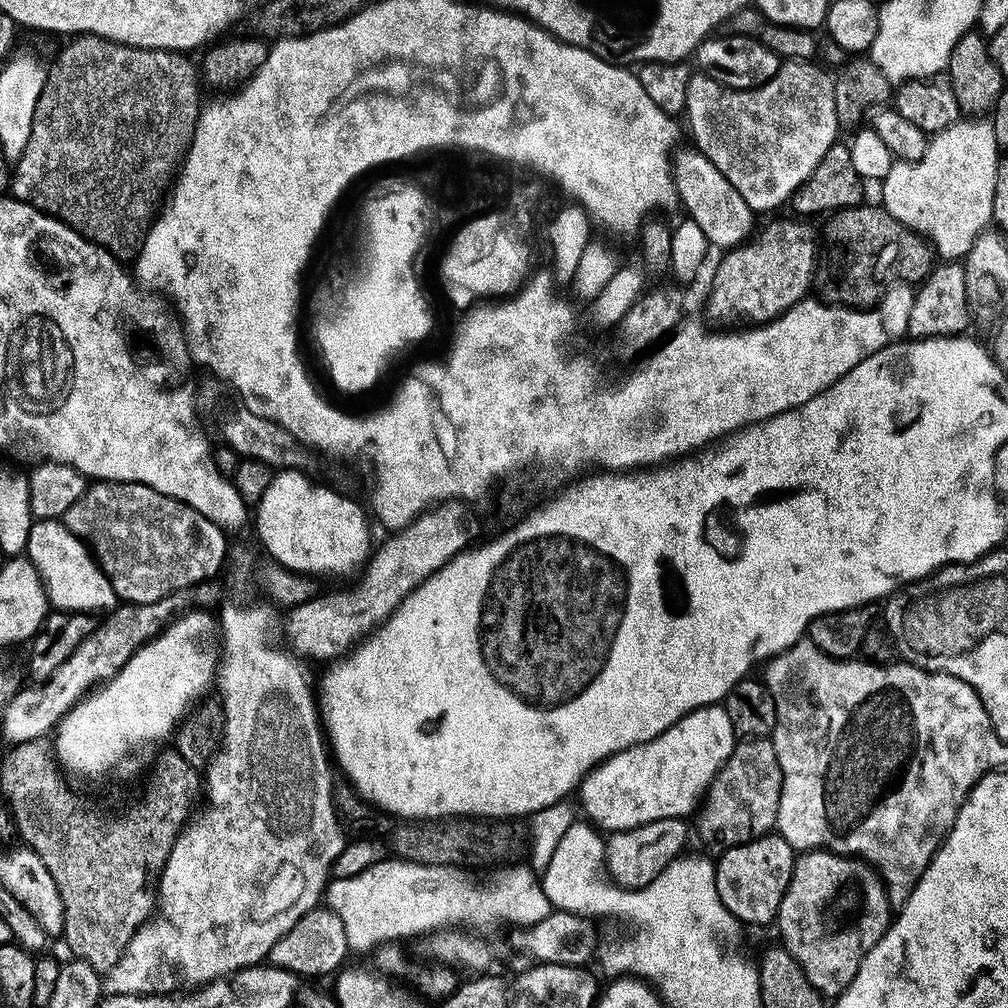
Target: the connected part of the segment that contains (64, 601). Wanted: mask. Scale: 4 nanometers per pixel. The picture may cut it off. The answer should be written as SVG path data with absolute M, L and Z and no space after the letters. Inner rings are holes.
M36 520L33 523L26 556L38 570L44 593L48 595L49 605L53 609L69 614L104 614L117 607L114 586L110 586L88 545L60 520Z

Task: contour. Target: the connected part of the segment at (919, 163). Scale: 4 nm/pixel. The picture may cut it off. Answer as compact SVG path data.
M961 118L946 130L935 133L928 141L928 149L917 160L897 159L882 181L882 207L898 222L919 232L932 245L935 255L948 262L963 258L974 246L978 234L993 223L994 182L998 149L991 123L984 118Z

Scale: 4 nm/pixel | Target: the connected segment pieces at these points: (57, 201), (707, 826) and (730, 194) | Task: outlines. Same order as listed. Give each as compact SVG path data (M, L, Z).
M77 34L67 41L68 45L56 56L53 64L47 65L48 77L42 86L42 94L38 94L38 106L34 106L34 122L30 126L30 142L26 142L26 150L22 150L20 159L15 161L14 171L10 176L10 192L15 199L24 204L34 206L47 216L52 216L68 228L72 228L82 238L86 238L99 248L104 248L110 255L121 262L128 262L140 251L148 227L171 189L172 182L185 156L188 147L196 133L196 123L200 117L202 99L200 88L202 80L198 75L195 63L188 61L189 57L182 52L168 52L164 48L135 48L107 40L101 36Z
M741 739L729 754L728 761L720 768L720 773L712 779L711 786L708 787L702 805L695 815L694 836L695 839L697 836L702 844L701 849L709 855L719 856L734 846L769 835L776 825L781 786L782 776L771 739Z
M680 146L670 157L672 181L676 187L676 199L679 207L685 208L687 219L693 220L702 230L709 245L713 249L727 250L743 244L754 231L752 208L742 202L738 190L726 182L726 178L718 168L710 162L710 158L696 149L695 146Z

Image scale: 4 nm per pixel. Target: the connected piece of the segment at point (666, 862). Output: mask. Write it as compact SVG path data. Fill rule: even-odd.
M666 818L611 833L606 840L604 860L608 875L621 888L641 888L654 882L654 878L658 878L658 874L662 874L662 870L666 870L666 866L670 866L670 862L677 860L685 851L684 843L688 836L690 840L690 828L684 823L680 818Z

